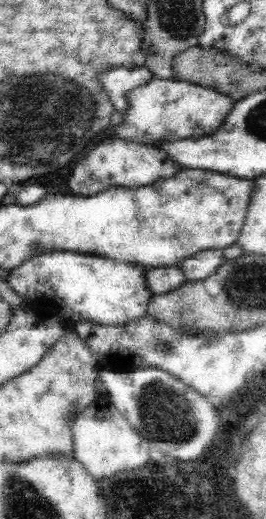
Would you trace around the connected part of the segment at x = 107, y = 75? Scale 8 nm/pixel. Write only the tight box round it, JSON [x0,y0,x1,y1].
[100,66,155,125]

